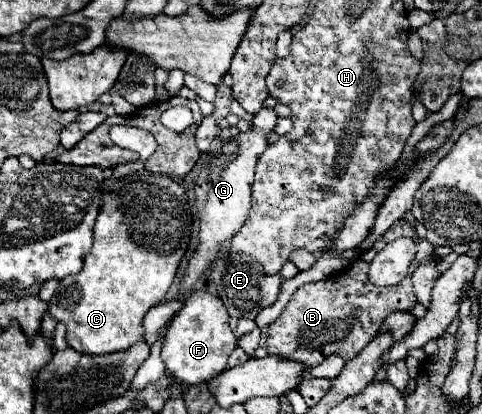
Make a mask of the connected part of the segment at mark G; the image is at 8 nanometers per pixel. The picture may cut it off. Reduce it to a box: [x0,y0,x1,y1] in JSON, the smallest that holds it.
[181,108,277,294]

